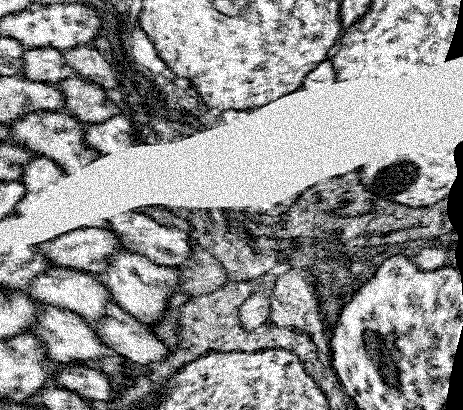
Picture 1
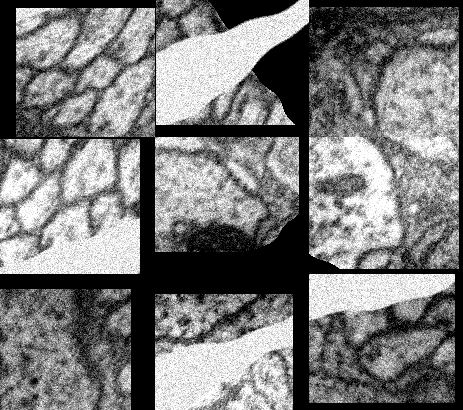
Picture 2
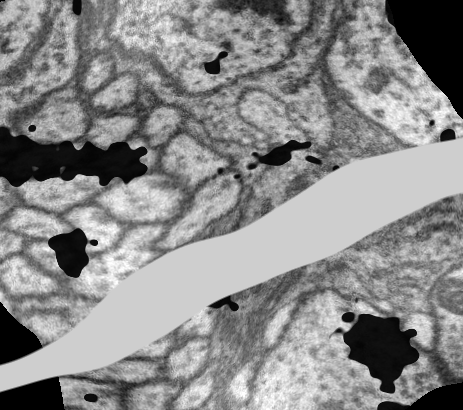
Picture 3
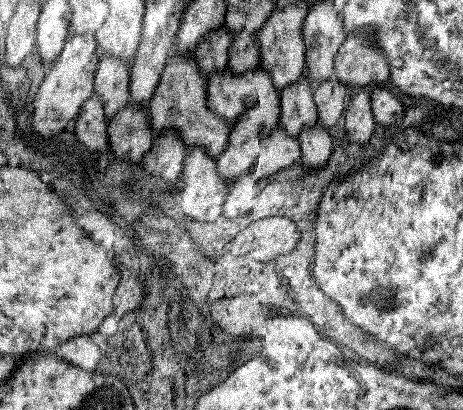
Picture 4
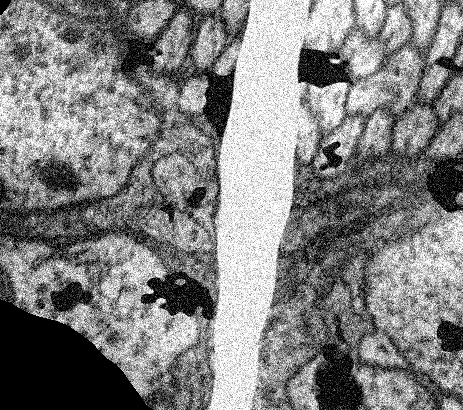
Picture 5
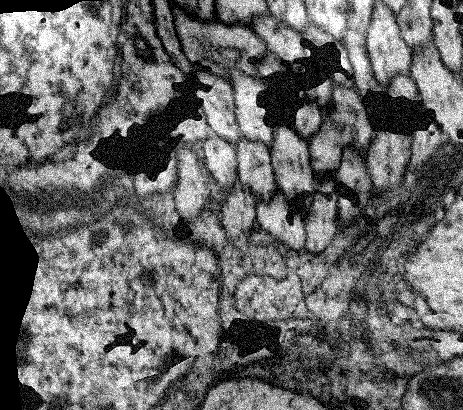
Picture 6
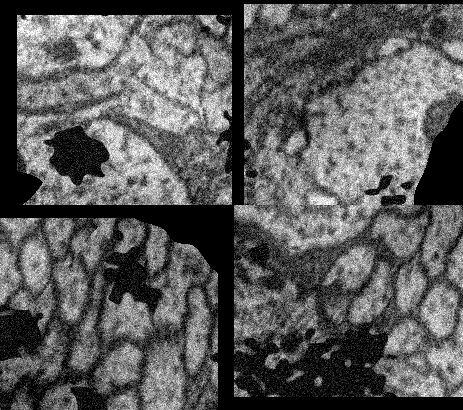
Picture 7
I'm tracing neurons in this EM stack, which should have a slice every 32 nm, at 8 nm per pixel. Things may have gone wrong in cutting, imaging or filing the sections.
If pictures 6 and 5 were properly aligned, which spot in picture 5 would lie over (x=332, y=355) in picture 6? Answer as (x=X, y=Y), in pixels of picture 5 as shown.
(x=284, y=296)

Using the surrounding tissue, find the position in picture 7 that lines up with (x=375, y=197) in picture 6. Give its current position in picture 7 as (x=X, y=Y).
(x=301, y=8)

